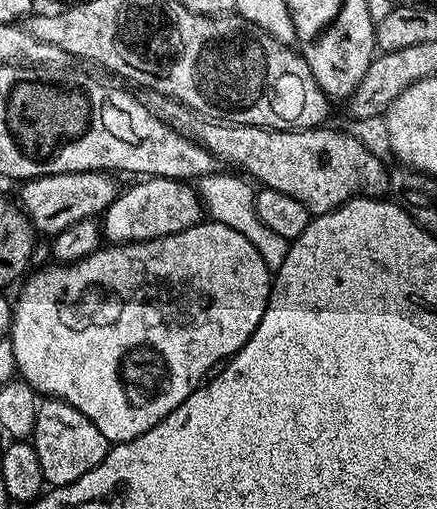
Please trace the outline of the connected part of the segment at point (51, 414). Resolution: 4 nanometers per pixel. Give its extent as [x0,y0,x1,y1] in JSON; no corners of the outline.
[30,398,110,488]

